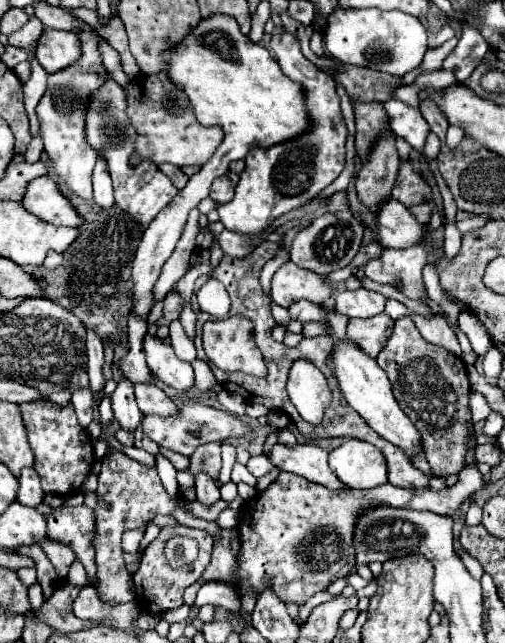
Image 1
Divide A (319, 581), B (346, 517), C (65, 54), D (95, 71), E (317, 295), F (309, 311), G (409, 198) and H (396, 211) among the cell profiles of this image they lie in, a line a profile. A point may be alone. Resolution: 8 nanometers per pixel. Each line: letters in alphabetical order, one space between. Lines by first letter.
A B
C
D
E
F
G
H

